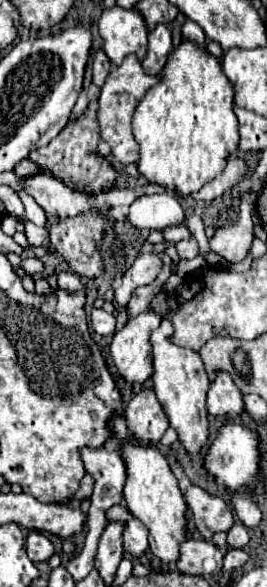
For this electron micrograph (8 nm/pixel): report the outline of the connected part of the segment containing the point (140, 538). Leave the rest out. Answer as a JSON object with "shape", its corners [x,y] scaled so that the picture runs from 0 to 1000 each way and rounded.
{"shape":[[[483,877],[476,898],[461,908],[461,932],[498,952],[528,952],[558,939],[551,911],[558,911],[558,905],[543,901],[543,894],[528,888],[513,888],[498,877]]]}

